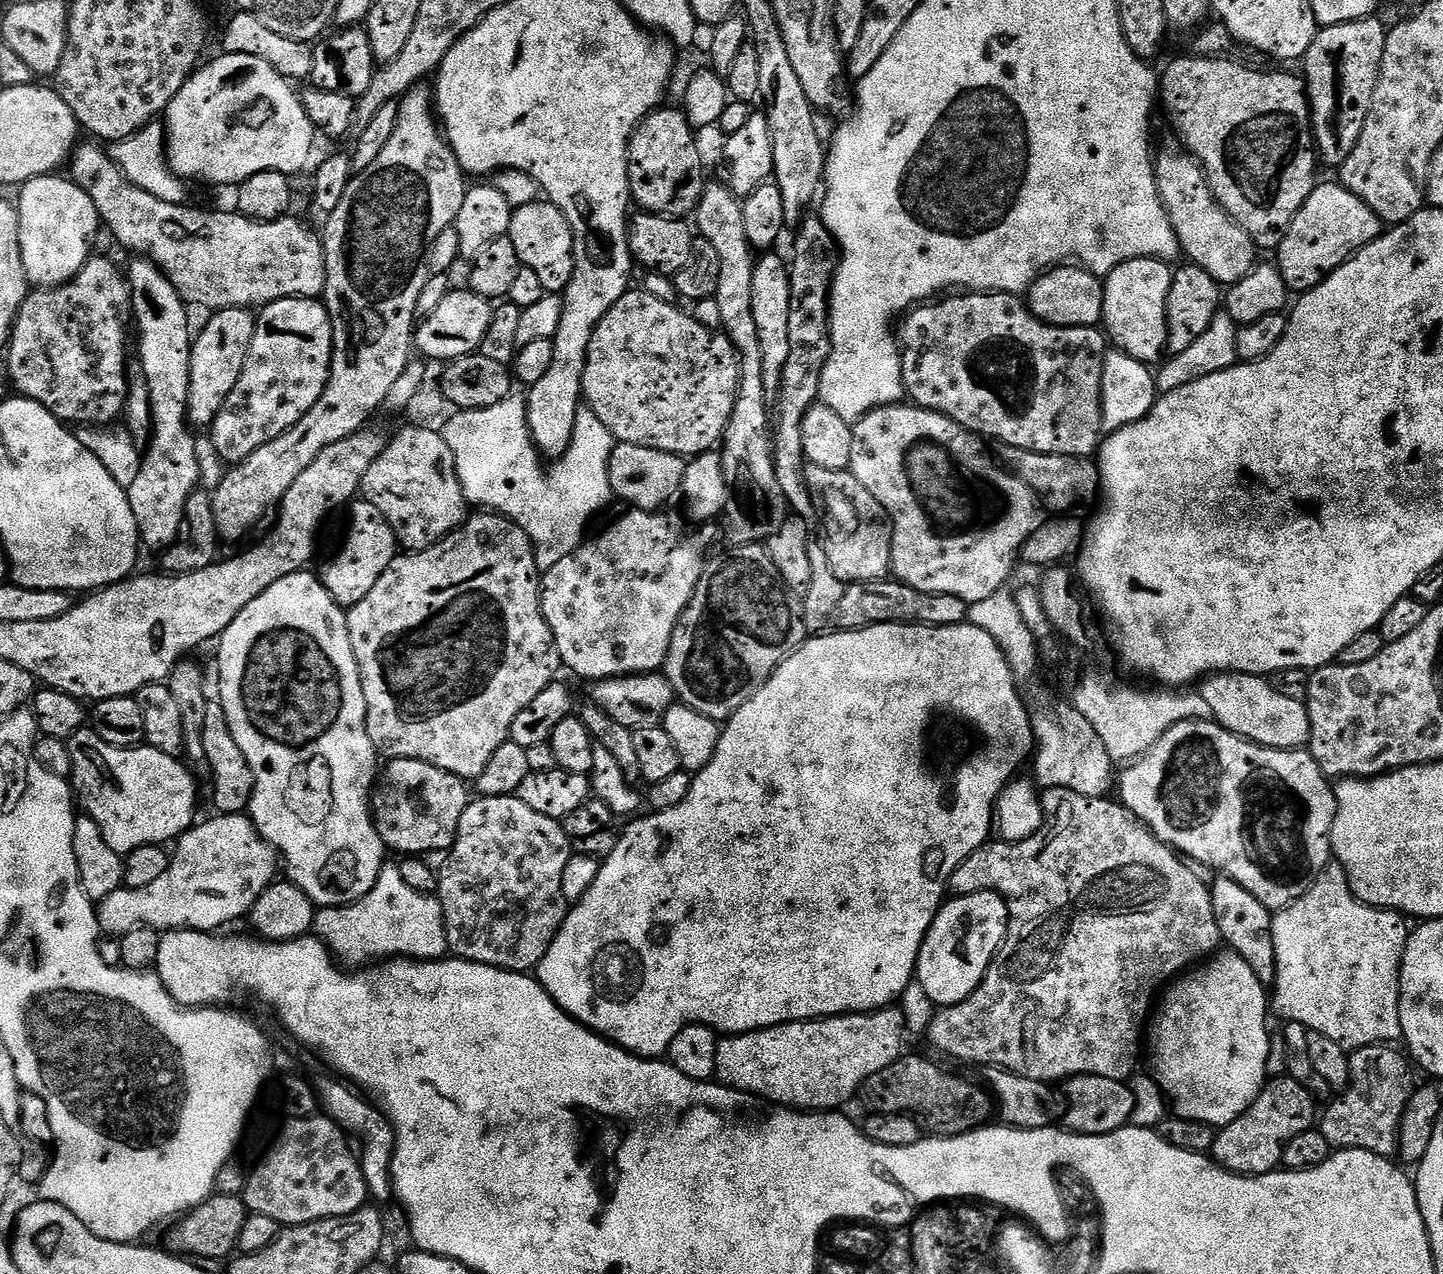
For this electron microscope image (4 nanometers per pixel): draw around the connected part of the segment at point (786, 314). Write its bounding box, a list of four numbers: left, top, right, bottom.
[754,254,790,394]

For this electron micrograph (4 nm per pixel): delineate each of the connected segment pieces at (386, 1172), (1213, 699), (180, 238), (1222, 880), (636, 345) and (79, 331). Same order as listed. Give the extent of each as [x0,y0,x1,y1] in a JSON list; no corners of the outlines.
[[318,1080,396,1201],[1198,672,1307,748],[70,143,326,310],[1211,875,1276,986],[582,290,740,458],[6,255,133,425]]

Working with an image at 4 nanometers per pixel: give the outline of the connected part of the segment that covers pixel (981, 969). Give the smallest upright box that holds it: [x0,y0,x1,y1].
[915,892,1008,1006]

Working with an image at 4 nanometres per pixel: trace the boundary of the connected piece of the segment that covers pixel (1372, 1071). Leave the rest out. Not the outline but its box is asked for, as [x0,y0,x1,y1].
[1318,1044,1414,1158]

